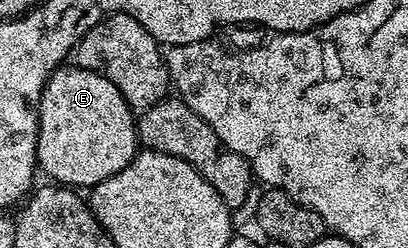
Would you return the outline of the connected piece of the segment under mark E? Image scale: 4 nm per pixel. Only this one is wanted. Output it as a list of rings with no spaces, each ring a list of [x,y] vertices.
[[[59,66],[55,72],[48,78],[48,82],[42,91],[40,98],[40,106],[38,107],[38,168],[46,171],[51,176],[53,183],[58,186],[69,186],[75,190],[89,190],[95,184],[104,182],[104,178],[112,178],[112,174],[120,174],[120,170],[124,170],[124,166],[128,166],[128,162],[132,162],[132,158],[138,155],[140,145],[138,142],[138,125],[136,123],[135,109],[130,109],[131,101],[124,95],[119,85],[113,84],[108,77],[102,76],[99,72],[93,72],[87,68],[79,68],[77,66]]]

